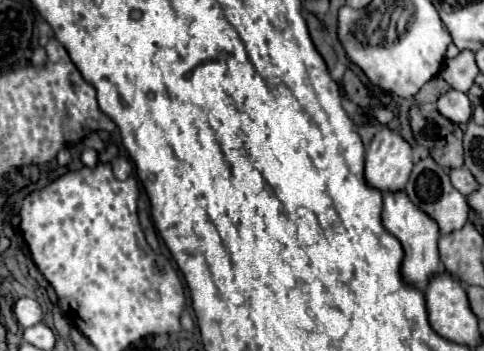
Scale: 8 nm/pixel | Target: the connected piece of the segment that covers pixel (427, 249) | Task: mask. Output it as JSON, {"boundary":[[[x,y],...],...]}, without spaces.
{"boundary":[[[404,191],[398,193],[384,193],[384,209],[382,209],[382,225],[402,243],[404,259],[400,265],[400,273],[404,283],[424,291],[426,283],[430,281],[430,275],[436,275],[440,271],[440,257],[438,257],[438,225],[420,211]]]}

